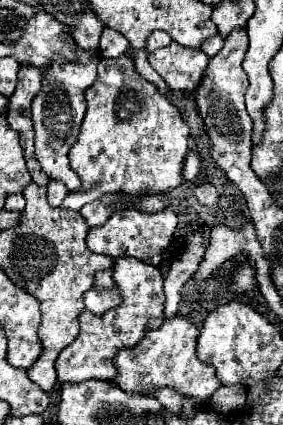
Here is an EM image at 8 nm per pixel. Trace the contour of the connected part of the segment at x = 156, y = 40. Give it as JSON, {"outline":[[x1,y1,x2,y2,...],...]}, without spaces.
{"outline":[[153,31,153,33,149,35,149,39,147,39,145,51,147,51,147,53,153,53,153,51,157,51,157,49,161,49,161,47,167,47,171,41,173,41,173,39,171,39,169,33,165,33,165,31]]}

